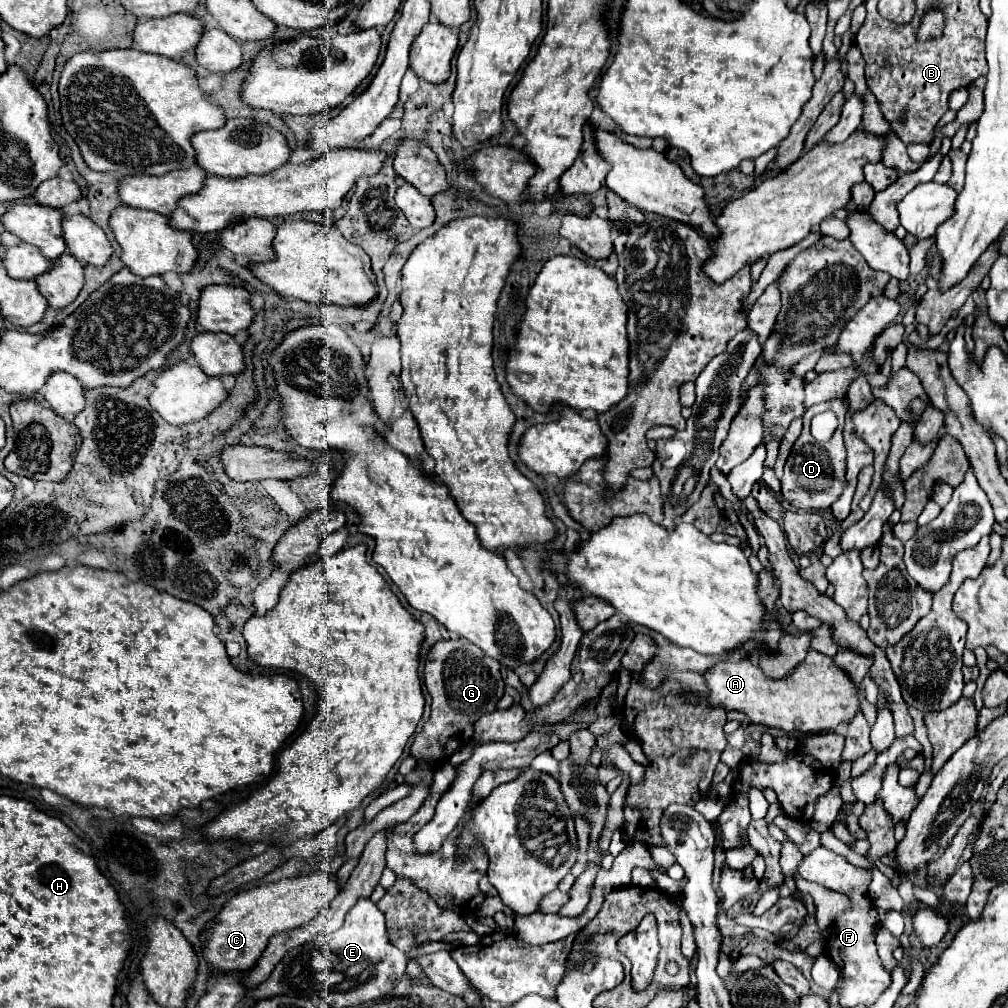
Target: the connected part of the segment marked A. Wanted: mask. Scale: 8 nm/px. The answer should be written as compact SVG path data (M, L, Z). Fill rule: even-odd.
M810 650L806 660L800 662L788 676L780 680L766 678L752 658L738 662L718 662L706 674L706 682L712 690L710 704L722 704L726 710L744 712L754 724L780 728L784 732L820 734L836 730L840 724L850 724L860 708L860 688L852 678L834 664L830 656Z

